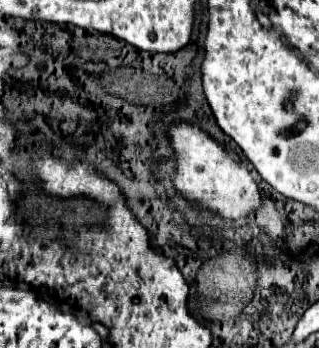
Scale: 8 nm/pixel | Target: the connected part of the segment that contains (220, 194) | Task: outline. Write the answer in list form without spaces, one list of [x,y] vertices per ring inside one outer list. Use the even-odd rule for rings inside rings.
[[[178,122],[170,134],[178,162],[178,170],[172,174],[172,180],[182,196],[232,220],[242,218],[260,206],[260,192],[248,168],[236,164],[216,140],[212,140],[200,128],[192,128],[184,122]]]

